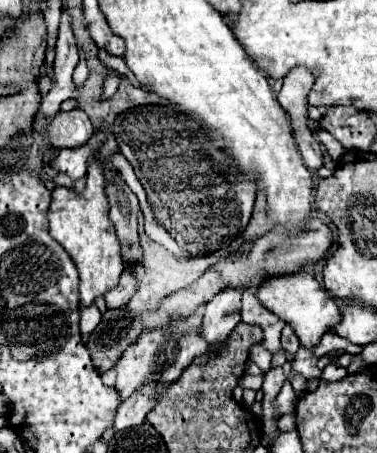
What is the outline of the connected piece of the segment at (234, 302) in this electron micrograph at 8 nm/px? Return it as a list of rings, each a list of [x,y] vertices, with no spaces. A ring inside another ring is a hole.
[[[225,288],[211,302],[207,302],[207,314],[203,318],[203,336],[207,342],[227,338],[241,322],[241,290]]]

